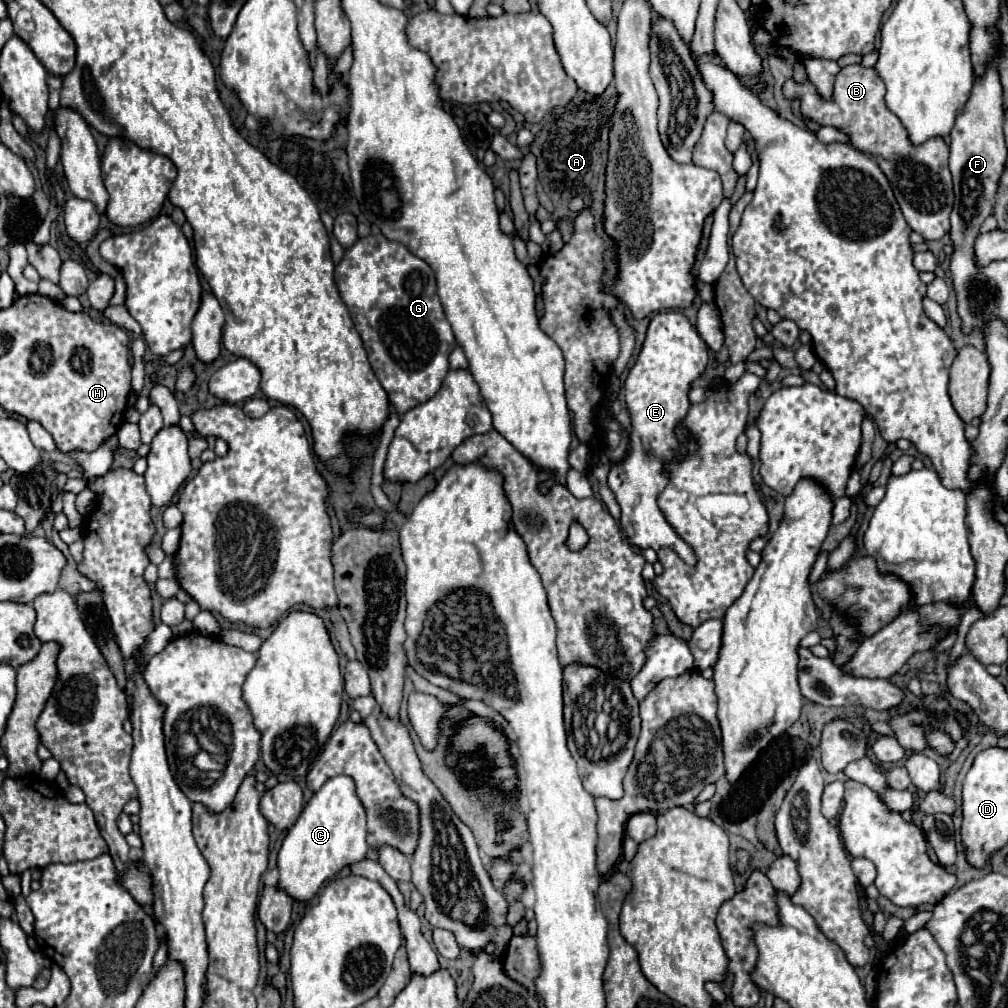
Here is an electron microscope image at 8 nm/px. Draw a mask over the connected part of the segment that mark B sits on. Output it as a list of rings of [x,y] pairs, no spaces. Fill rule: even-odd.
[[[852,64],[846,66],[834,82],[834,98],[832,100],[822,100],[814,86],[810,82],[798,84],[794,80],[788,80],[784,84],[784,96],[788,98],[800,98],[802,102],[802,114],[806,118],[816,120],[818,124],[828,124],[828,126],[836,126],[842,132],[846,132],[850,136],[850,144],[862,152],[868,152],[876,158],[878,166],[882,168],[882,172],[886,174],[886,178],[892,184],[894,196],[900,204],[900,210],[908,222],[908,226],[918,232],[924,240],[940,240],[948,230],[950,230],[950,212],[952,212],[952,202],[954,202],[954,194],[952,194],[952,178],[950,178],[950,170],[948,170],[948,146],[942,138],[930,138],[928,142],[920,144],[920,146],[912,146],[908,140],[908,134],[904,130],[904,126],[900,124],[898,116],[892,114],[886,104],[884,104],[884,82],[878,78],[878,74],[872,68],[862,68],[860,64]]]

